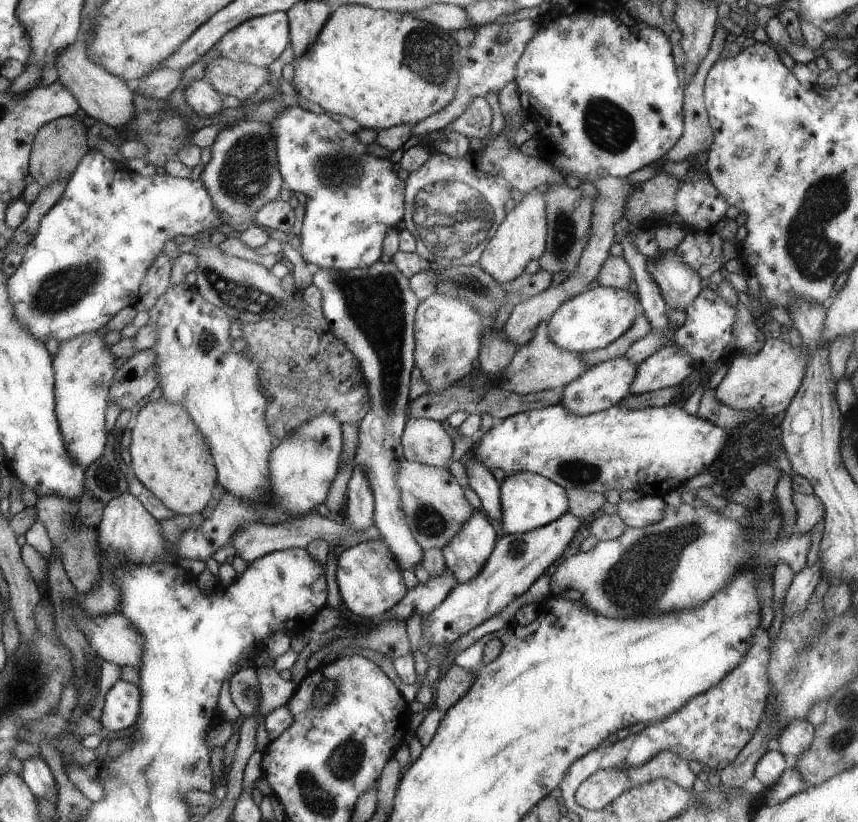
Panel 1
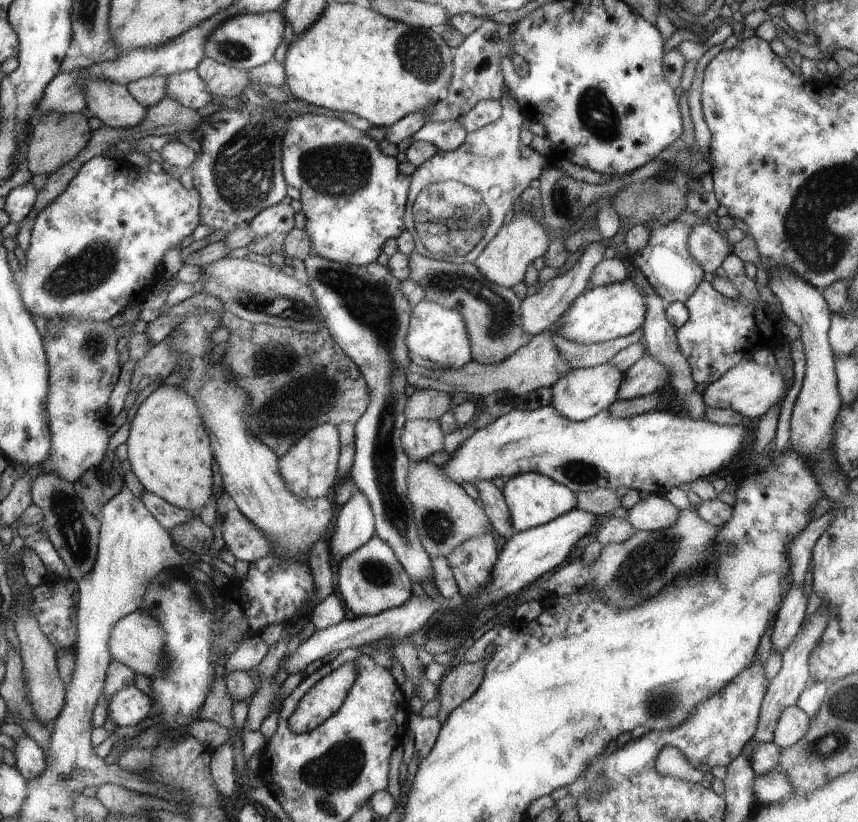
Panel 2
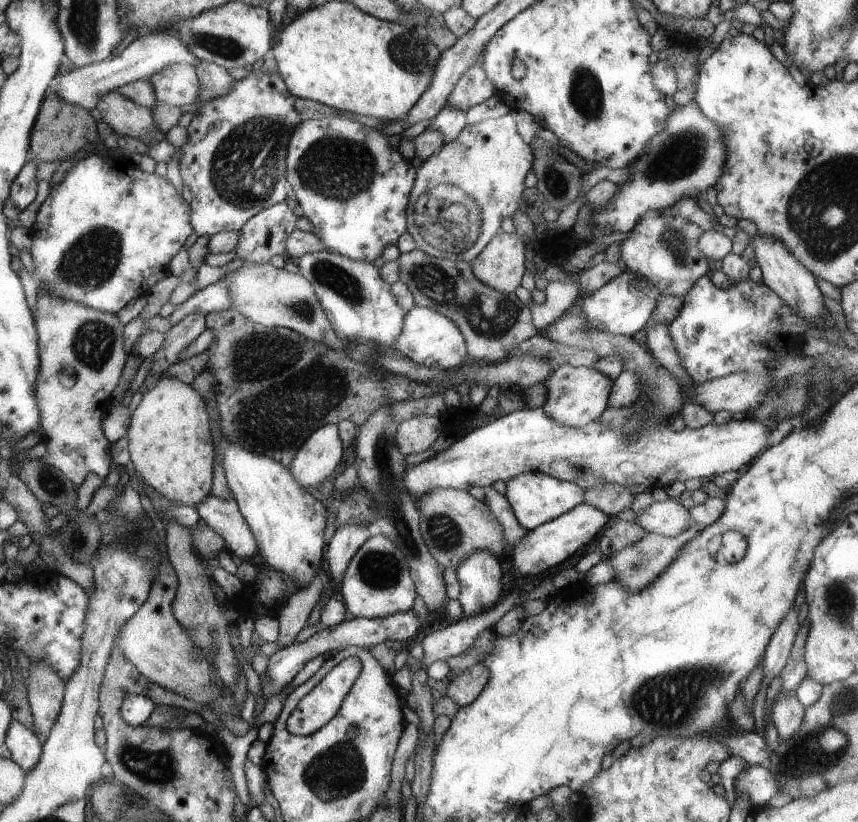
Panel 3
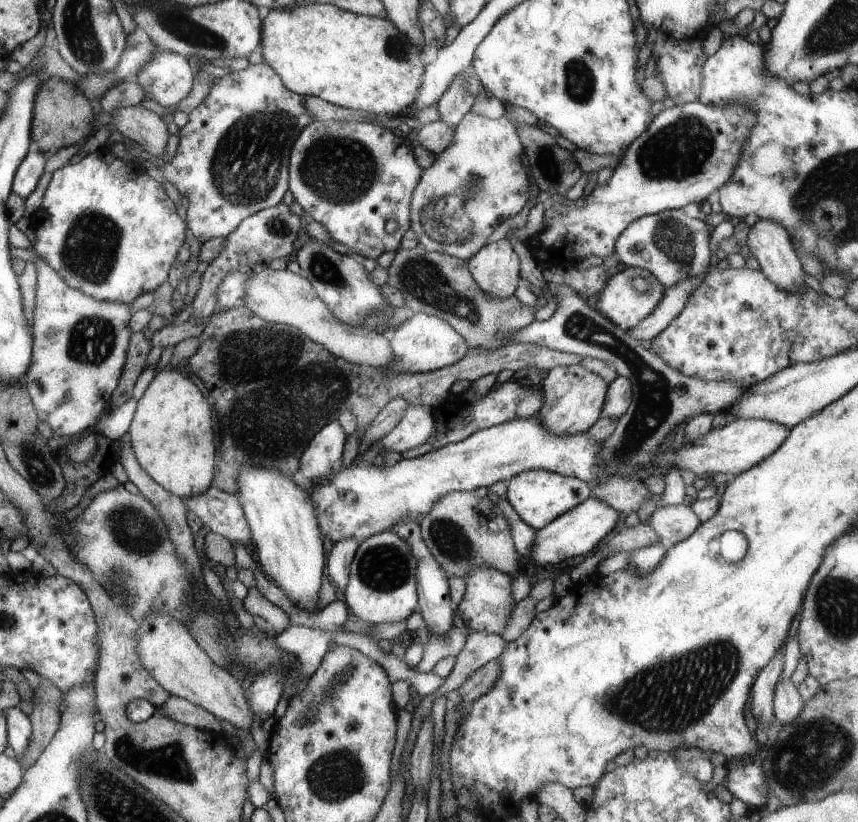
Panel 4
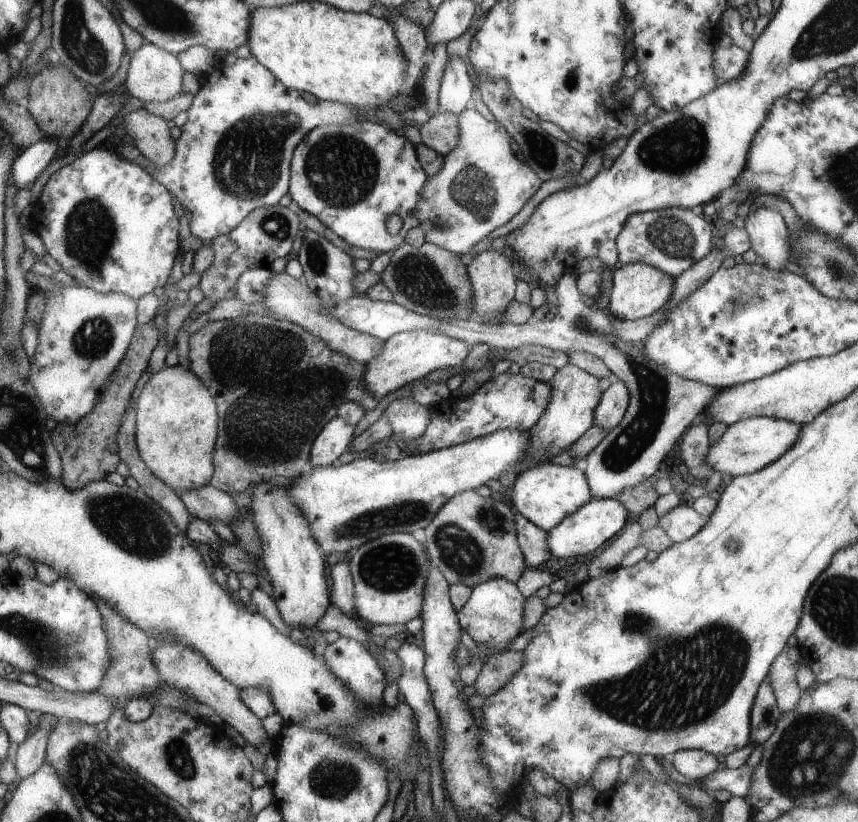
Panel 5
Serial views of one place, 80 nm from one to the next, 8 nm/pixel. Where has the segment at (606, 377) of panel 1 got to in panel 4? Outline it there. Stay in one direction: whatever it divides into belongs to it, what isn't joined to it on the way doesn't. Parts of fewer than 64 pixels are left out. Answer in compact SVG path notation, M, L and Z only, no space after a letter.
M578 365L561 366L550 370L544 380L537 380L545 390L545 402L537 418L543 427L556 435L586 433L601 417L607 393L607 381Z

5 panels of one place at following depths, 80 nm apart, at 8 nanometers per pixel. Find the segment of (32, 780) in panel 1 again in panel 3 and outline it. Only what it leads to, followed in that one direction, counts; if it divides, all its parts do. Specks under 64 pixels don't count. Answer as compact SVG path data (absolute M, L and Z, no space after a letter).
M12 720L5 747L10 751L11 760L14 760L26 774L32 768L36 768L43 756L43 743L30 728L26 728L18 720Z

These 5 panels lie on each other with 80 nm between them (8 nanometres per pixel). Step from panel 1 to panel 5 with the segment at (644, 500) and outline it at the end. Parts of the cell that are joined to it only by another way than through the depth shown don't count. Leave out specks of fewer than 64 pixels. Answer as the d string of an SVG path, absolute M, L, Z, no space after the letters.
M676 506L666 516L658 518L657 527L662 528L673 543L689 540L708 522L709 518L701 516L690 506Z

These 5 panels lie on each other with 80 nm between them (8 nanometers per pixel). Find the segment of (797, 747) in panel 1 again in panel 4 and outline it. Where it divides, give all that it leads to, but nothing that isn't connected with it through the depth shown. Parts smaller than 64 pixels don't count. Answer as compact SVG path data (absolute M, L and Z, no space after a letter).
M783 678L776 683L773 707L778 724L787 725L792 722L802 712L804 703L798 688L790 678Z

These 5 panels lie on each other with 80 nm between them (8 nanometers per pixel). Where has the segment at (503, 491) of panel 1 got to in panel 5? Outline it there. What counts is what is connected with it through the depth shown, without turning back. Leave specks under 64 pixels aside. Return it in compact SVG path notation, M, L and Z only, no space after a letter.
M566 463L540 464L532 466L524 472L520 472L512 486L512 498L510 498L513 509L528 522L532 522L541 530L548 532L550 528L556 528L564 516L572 515L580 506L587 504L593 496L582 466L568 466Z

